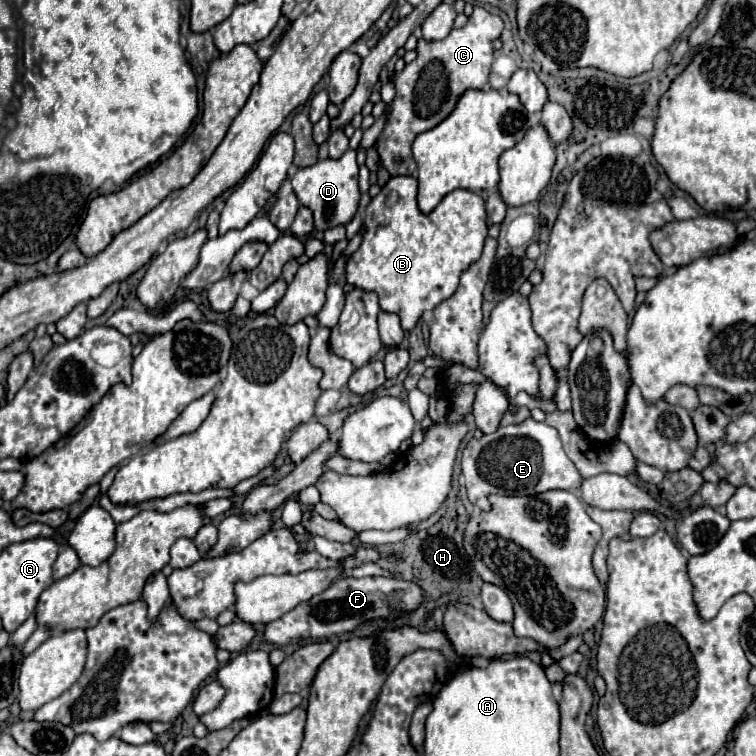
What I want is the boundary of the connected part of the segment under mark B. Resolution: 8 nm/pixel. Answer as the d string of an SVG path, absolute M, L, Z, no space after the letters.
M392 177L382 187L382 191L366 207L366 233L362 245L346 263L346 283L354 289L376 291L382 311L396 313L406 333L416 327L424 311L434 309L438 303L454 295L460 275L480 259L484 239L488 235L486 207L484 199L478 193L454 189L440 201L440 205L430 215L424 215L416 205L416 189L418 181L414 177Z

